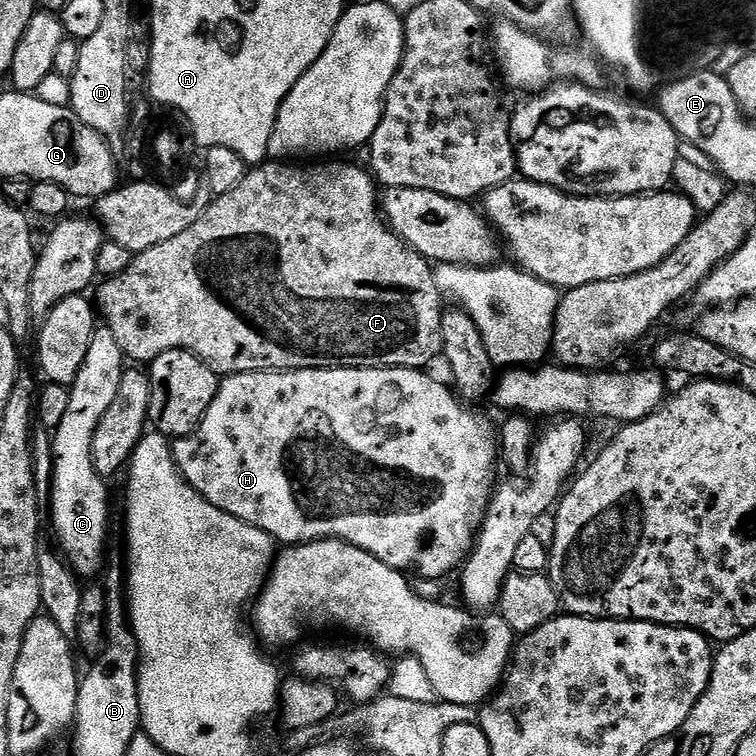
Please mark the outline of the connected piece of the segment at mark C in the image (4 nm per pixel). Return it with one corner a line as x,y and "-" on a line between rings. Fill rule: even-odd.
107,326
97,327
94,338
90,338
90,350
86,350
86,362
82,362
78,378
74,378
68,388
70,403
66,415
51,433
54,454
54,474
50,489
52,524
60,539
59,551
81,578
99,577
105,567
104,547
108,544
108,515
112,508
108,505
105,477
100,476
94,466
92,447
98,424
102,422
106,410
110,410
113,405
114,398
118,395
118,386
122,386
125,367
126,357
122,346
118,346
118,341
114,338
114,330

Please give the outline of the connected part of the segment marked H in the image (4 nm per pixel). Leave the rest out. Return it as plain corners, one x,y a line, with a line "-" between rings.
299,368
293,372
243,372
242,374
226,376
221,379
218,394
214,398
214,402
210,404
210,410
206,410
202,422
189,436
181,436
172,444
172,457
175,458
180,473
184,475
186,482
190,482
190,486
194,486
194,490
198,490
198,494
202,494
202,498
206,498
206,502
218,506
218,510
222,510
226,514
234,514
234,518
238,518
250,526
258,526
258,530
266,530
266,534
270,534
272,539
281,545
309,544
312,540
344,540
347,544
353,544
370,554
374,554
374,558
386,562
386,566
399,568
405,574
411,573
411,568
416,568
417,577
423,578
425,581
440,582
444,580
443,576
450,575
452,571
455,573
463,565
472,550
472,545
476,543
486,506
492,500
494,491
492,471
495,470
496,464
498,468
498,444
494,439
494,428
492,432
491,426
486,421
479,420
468,409
471,407
461,403
447,383
445,383
446,385
439,384
434,377
427,376
428,374
427,371
419,368

